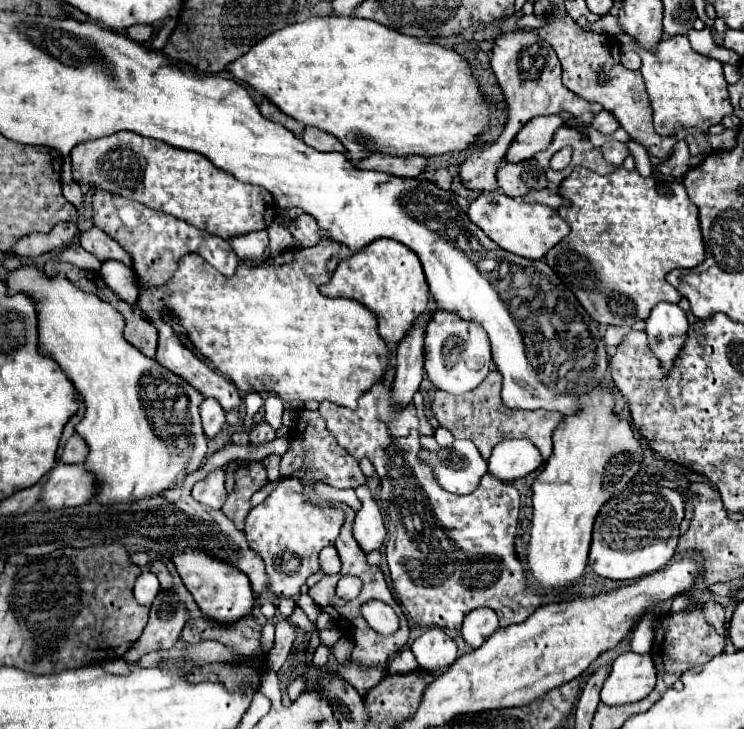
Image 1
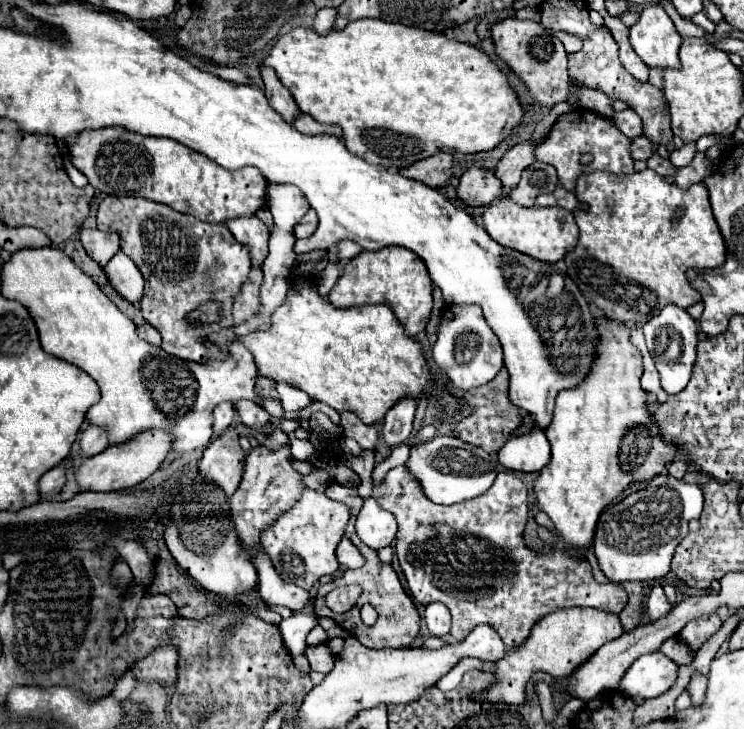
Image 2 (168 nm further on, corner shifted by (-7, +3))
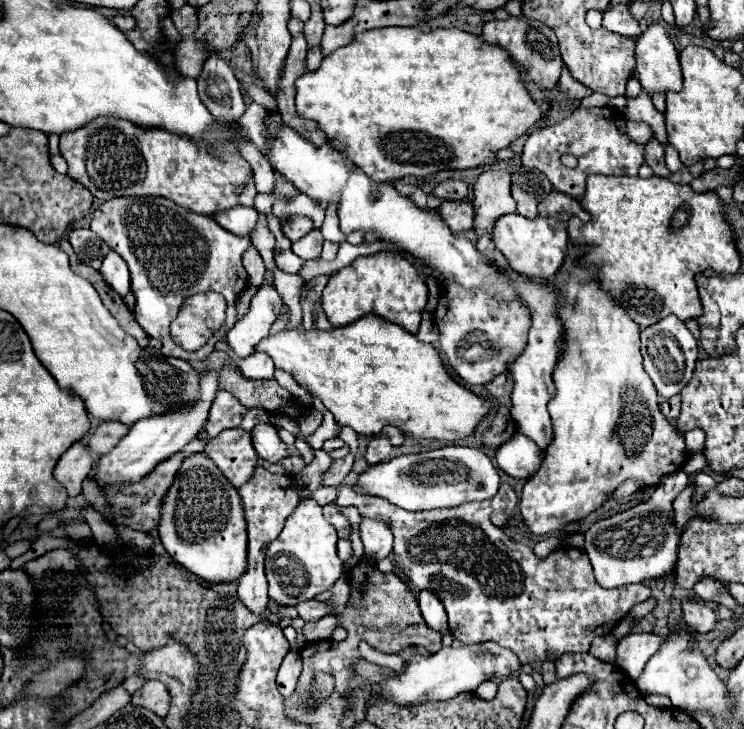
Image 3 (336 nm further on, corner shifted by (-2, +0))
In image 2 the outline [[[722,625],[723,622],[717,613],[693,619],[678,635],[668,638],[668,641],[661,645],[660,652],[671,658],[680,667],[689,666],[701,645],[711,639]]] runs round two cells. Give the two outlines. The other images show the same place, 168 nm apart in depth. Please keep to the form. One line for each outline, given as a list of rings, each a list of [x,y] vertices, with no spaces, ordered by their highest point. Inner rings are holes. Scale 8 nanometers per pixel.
[[[717,613],[704,615],[688,622],[679,632],[678,639],[689,645],[690,651],[696,653],[704,645],[705,641],[711,639],[723,625]]]
[[[678,635],[668,638],[668,641],[661,645],[660,652],[671,658],[680,667],[689,666],[696,655],[690,651],[689,645],[678,639]]]

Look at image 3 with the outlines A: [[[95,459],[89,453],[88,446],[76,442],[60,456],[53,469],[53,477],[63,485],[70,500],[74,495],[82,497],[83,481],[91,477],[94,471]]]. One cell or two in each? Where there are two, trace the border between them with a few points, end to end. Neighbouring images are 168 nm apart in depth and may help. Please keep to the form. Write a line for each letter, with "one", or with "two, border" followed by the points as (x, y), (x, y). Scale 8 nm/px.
A: one

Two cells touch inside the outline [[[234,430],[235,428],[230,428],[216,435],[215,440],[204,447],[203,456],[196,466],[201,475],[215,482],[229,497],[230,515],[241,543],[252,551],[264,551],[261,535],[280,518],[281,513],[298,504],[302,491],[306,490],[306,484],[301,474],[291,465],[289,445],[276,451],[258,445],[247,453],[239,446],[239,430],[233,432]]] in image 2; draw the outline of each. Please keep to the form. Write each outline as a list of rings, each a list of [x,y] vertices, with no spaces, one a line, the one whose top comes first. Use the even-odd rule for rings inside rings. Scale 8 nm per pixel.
[[[235,428],[216,435],[215,440],[204,447],[203,456],[196,463],[200,474],[215,482],[226,496],[234,494],[244,474],[247,452],[239,446],[240,432]]]
[[[258,445],[246,456],[242,480],[236,492],[229,497],[229,505],[239,539],[252,551],[264,551],[261,535],[280,518],[281,513],[298,504],[298,499],[302,498],[302,491],[306,490],[301,474],[294,470],[291,462],[289,445],[276,451]]]

